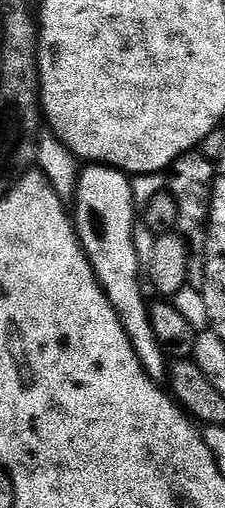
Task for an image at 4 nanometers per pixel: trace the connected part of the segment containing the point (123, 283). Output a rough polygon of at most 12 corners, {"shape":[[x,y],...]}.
{"shape":[[116,167],[78,174],[71,218],[143,369],[167,352],[141,296],[133,185]]}

